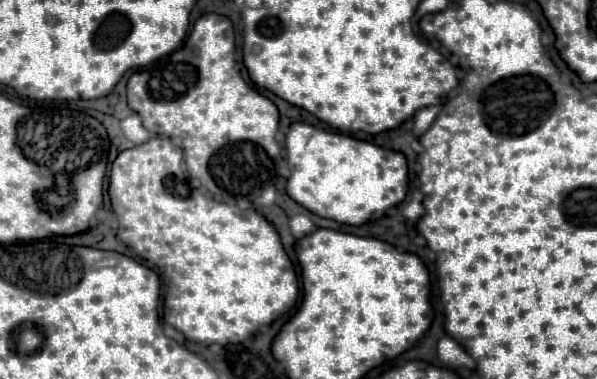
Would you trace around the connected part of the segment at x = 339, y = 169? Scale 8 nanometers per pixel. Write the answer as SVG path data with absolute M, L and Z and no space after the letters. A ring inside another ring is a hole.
M307 123L291 125L285 147L291 169L287 193L319 217L360 226L370 222L373 213L399 205L407 195L407 159L399 151L383 149L341 133L323 131Z

